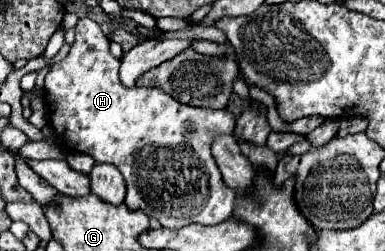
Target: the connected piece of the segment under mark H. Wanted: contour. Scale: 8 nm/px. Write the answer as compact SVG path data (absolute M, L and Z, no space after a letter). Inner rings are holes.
M81 18L75 26L75 42L73 46L69 48L69 54L67 58L63 58L61 62L55 62L51 66L51 70L47 72L45 76L45 94L47 94L47 102L49 102L49 110L51 110L51 126L55 128L55 132L67 142L67 146L71 150L79 150L79 152L87 152L95 158L97 164L101 162L109 162L109 164L115 164L121 174L125 176L125 182L127 182L127 200L125 204L129 208L141 208L147 216L153 216L161 222L163 228L183 228L187 224L205 224L205 226L213 226L213 224L219 224L219 222L225 222L233 216L233 200L235 200L235 192L231 188L225 186L223 178L221 178L221 172L213 160L213 154L211 154L211 138L215 134L233 134L233 128L235 128L235 116L229 112L229 110L207 110L207 108L193 108L193 106L187 106L187 104L179 104L177 100L173 100L169 94L161 92L159 88L139 88L139 86L133 86L133 88L125 88L121 82L119 82L119 66L117 66L117 58L109 52L109 38L103 34L103 30L99 28L97 22L93 22L91 18Z

